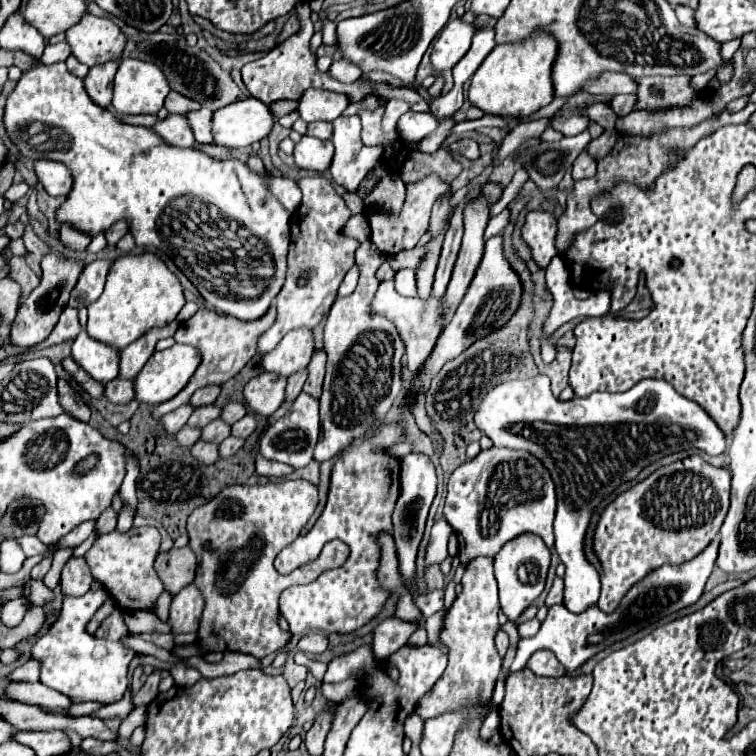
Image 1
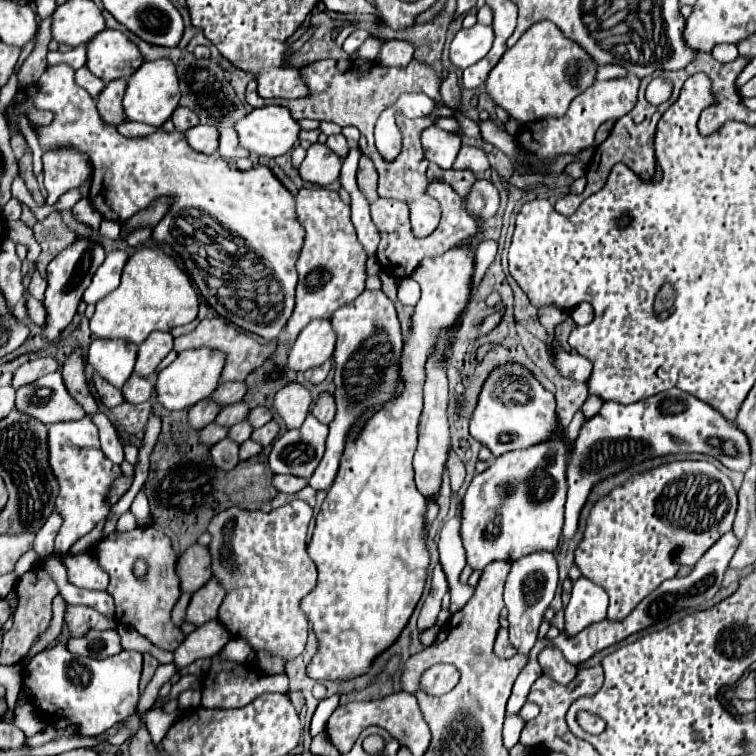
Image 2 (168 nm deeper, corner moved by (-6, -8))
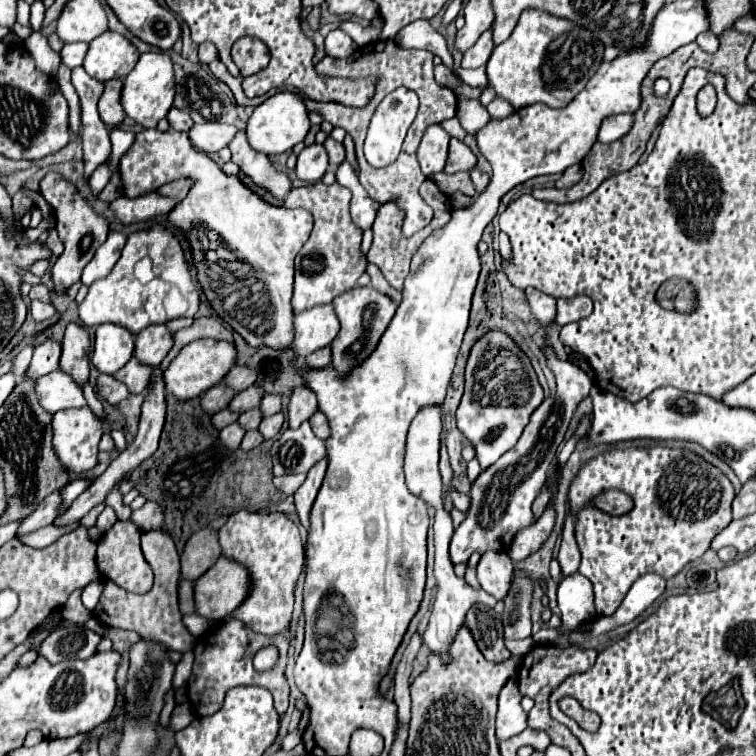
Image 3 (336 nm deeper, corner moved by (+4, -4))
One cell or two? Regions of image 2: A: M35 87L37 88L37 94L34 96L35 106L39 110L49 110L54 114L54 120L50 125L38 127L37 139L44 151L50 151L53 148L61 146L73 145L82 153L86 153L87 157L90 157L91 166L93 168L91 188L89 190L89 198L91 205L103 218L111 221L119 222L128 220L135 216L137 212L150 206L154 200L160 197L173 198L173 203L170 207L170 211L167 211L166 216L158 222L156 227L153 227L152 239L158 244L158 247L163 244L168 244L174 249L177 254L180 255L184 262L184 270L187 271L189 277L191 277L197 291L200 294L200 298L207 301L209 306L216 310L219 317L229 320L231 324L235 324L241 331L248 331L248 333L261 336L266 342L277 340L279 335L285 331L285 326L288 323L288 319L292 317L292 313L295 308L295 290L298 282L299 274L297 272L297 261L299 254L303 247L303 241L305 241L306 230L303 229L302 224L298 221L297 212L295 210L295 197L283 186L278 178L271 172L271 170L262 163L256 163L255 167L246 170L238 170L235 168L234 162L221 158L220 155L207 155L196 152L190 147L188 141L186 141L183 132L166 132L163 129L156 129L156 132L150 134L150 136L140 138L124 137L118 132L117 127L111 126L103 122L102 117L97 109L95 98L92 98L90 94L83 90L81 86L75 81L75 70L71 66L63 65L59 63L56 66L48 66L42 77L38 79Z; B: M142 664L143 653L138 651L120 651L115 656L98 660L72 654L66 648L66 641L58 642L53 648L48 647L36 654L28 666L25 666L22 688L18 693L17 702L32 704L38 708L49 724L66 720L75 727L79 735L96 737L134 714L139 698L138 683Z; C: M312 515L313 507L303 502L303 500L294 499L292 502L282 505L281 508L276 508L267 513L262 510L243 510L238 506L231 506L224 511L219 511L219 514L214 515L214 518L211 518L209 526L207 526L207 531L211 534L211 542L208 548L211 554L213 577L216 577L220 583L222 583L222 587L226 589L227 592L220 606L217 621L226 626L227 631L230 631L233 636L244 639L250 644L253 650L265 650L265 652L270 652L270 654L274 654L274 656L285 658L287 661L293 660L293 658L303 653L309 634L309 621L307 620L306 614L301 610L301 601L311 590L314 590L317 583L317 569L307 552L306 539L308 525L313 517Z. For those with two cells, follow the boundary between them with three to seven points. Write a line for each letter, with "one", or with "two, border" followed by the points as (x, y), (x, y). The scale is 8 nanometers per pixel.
A: one
B: one
C: one

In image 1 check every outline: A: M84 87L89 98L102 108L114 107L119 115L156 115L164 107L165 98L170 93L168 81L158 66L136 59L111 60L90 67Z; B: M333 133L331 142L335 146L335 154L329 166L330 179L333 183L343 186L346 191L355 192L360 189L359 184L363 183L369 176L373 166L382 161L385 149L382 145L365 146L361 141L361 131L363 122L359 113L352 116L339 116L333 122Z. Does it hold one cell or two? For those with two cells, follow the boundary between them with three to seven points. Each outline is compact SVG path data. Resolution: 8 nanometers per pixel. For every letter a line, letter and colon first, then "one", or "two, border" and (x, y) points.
A: two, border (118, 60), (118, 66), (112, 81), (111, 103)
B: one

